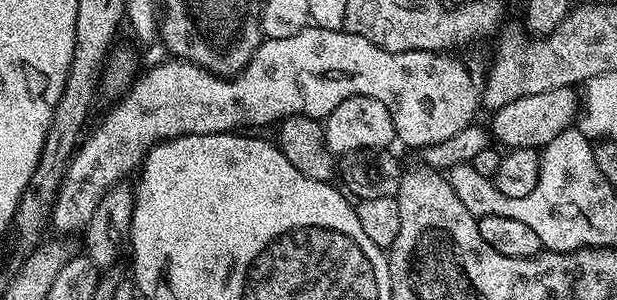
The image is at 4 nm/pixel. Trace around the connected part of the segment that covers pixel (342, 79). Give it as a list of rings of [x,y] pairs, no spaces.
[[[307,27],[296,31],[296,35],[288,35],[288,39],[266,39],[259,45],[258,50],[252,55],[252,59],[241,73],[234,74],[233,77],[217,77],[215,73],[209,73],[204,67],[200,67],[191,61],[183,61],[181,59],[166,59],[170,61],[162,61],[159,65],[154,65],[146,74],[139,76],[134,84],[113,102],[114,105],[102,117],[102,122],[95,127],[94,130],[87,132],[83,136],[79,146],[74,151],[74,157],[66,165],[66,174],[62,180],[62,186],[58,188],[58,197],[54,201],[54,211],[52,214],[53,228],[58,228],[62,235],[74,235],[77,231],[85,230],[89,220],[92,219],[92,213],[96,211],[97,205],[100,203],[104,194],[113,185],[119,182],[130,168],[137,166],[142,158],[150,152],[150,149],[160,141],[170,141],[173,137],[183,137],[184,135],[212,135],[213,133],[228,133],[231,131],[246,131],[249,125],[270,125],[282,121],[285,117],[292,115],[308,116],[317,119],[325,119],[326,116],[344,99],[349,97],[367,97],[368,99],[376,99],[380,103],[384,103],[384,107],[388,107],[388,115],[392,115],[392,123],[394,124],[394,135],[399,142],[403,141],[406,145],[415,145],[418,151],[426,148],[427,145],[435,145],[436,143],[444,143],[444,139],[452,139],[452,135],[456,135],[456,131],[464,131],[464,127],[468,127],[475,120],[474,117],[480,110],[482,105],[482,94],[480,92],[480,81],[474,78],[474,73],[461,61],[460,58],[454,57],[458,55],[447,55],[446,53],[433,53],[432,51],[388,51],[376,47],[376,43],[372,43],[368,39],[364,39],[355,33],[347,33],[342,29],[324,30],[315,27]]]

